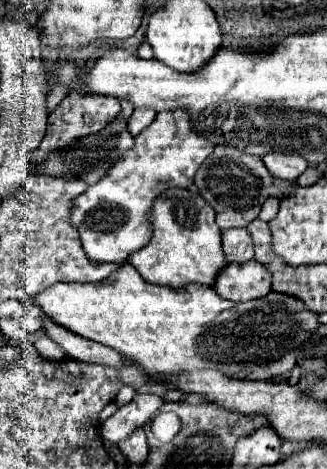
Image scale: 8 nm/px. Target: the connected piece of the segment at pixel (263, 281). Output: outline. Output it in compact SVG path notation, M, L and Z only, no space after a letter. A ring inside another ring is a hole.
M257 260L245 264L229 264L225 272L217 276L215 292L231 302L247 302L271 292L271 272Z

